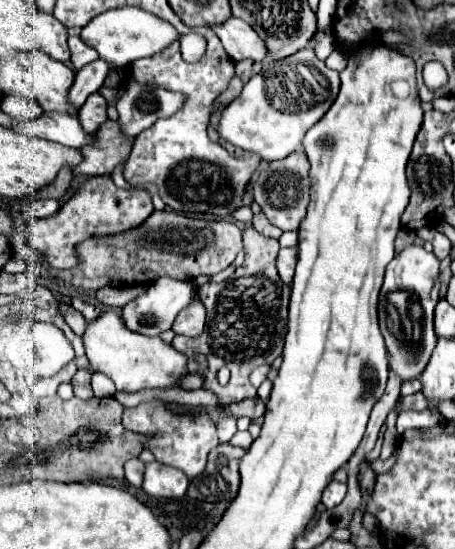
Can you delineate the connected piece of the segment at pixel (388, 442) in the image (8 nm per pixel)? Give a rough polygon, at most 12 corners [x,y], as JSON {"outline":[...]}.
{"outline":[[397,410],[389,412],[385,420],[381,460],[389,458],[399,442],[395,430]]}

